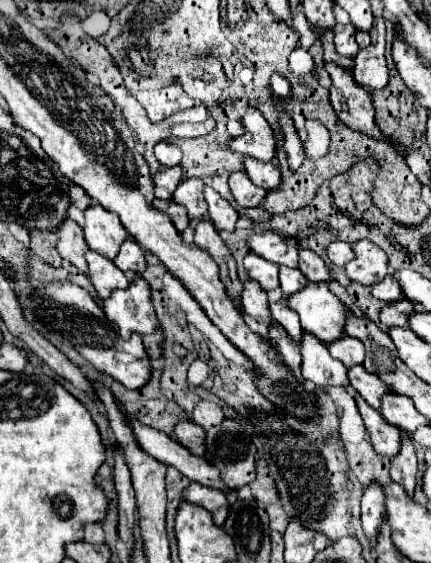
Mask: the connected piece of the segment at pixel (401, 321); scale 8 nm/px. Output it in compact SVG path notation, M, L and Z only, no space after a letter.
M397 300L387 304L379 312L379 320L387 326L407 326L407 316L413 312L409 300Z

